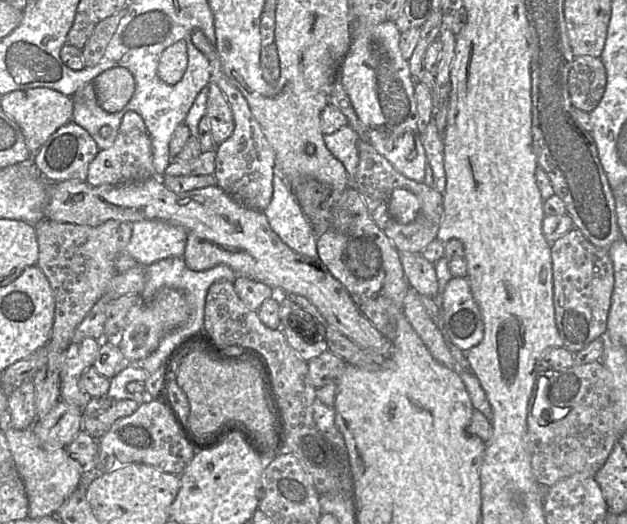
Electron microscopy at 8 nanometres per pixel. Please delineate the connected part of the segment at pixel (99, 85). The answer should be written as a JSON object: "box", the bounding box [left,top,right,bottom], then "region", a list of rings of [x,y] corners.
{"box":[92,67,135,114],"region":[[[123,67],[103,72],[93,80],[92,85],[99,106],[109,114],[123,109],[135,91],[133,75]]]}

